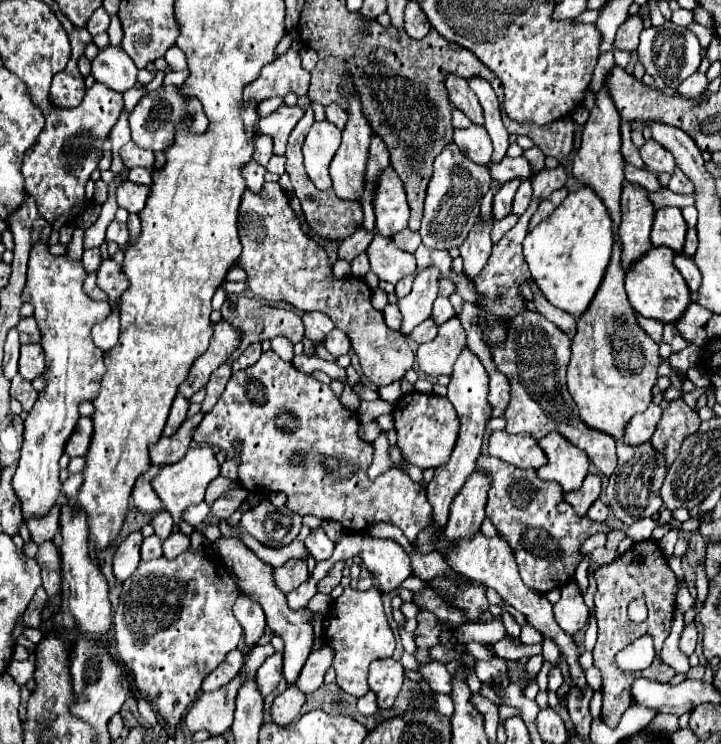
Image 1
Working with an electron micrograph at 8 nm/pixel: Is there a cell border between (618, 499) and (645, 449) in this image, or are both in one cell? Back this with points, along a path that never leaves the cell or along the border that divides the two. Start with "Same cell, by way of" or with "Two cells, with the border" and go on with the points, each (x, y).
Same cell, by way of (641, 462)

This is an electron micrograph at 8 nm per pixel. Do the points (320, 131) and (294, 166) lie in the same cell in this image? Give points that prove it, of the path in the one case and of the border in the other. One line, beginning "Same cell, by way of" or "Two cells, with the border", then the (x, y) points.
Two cells, with the border (316, 121), (311, 126), (305, 141), (302, 143), (304, 167), (311, 182), (319, 190), (332, 188)

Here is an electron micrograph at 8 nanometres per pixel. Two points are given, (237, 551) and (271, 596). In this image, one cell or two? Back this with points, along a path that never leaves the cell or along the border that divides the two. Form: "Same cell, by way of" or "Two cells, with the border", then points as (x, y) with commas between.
Same cell, by way of (251, 577)

